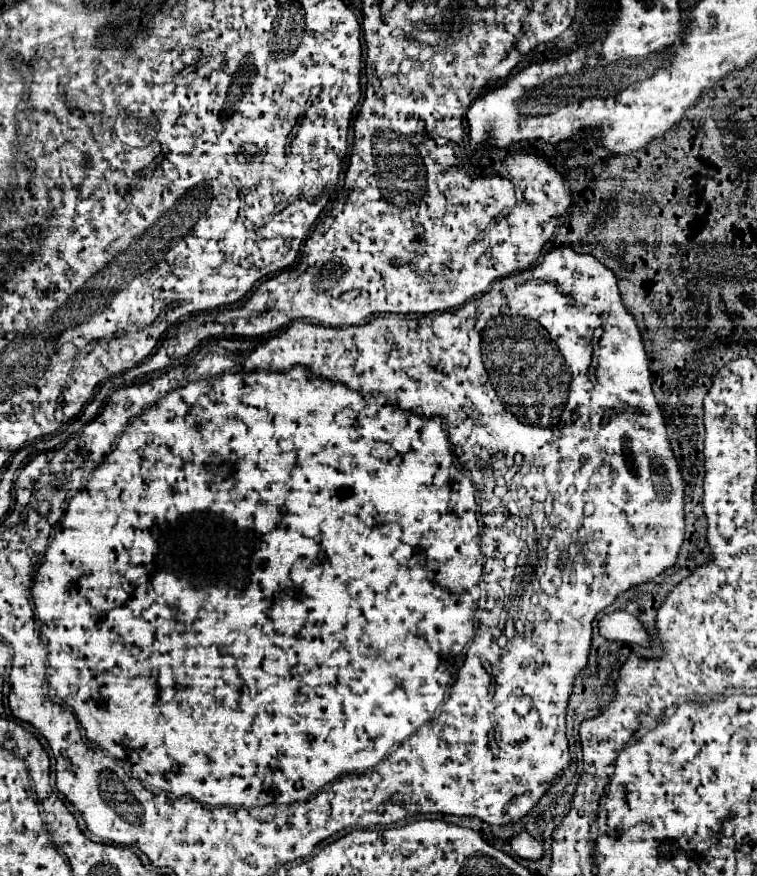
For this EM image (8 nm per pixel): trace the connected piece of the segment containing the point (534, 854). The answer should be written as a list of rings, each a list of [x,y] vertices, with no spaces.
[[[519,832],[517,836],[509,838],[509,846],[513,848],[513,852],[521,858],[527,858],[527,860],[537,860],[541,858],[543,854],[543,848],[541,848],[541,842],[535,840],[531,834],[527,832]]]

